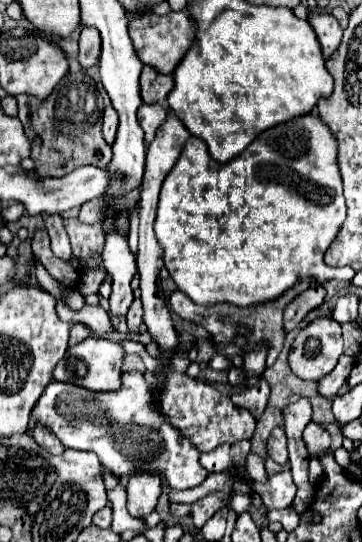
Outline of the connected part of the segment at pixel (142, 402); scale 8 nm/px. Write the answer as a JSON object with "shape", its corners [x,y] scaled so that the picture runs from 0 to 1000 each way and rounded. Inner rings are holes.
{"shape":[[[348,685],[337,692],[337,718],[315,725],[260,725],[210,710],[144,703],[88,755],[88,773],[127,784],[177,817],[177,825],[260,832],[282,858],[320,880],[354,880],[370,869],[403,865],[448,876],[453,891],[464,891],[475,902],[525,902],[552,895],[575,876],[547,851],[552,836],[541,825],[530,825],[519,810],[508,810],[453,777],[453,766],[420,740],[414,710],[387,685]],[[320,806],[337,814],[331,828],[315,828]],[[409,817],[414,832],[398,832]]]}

